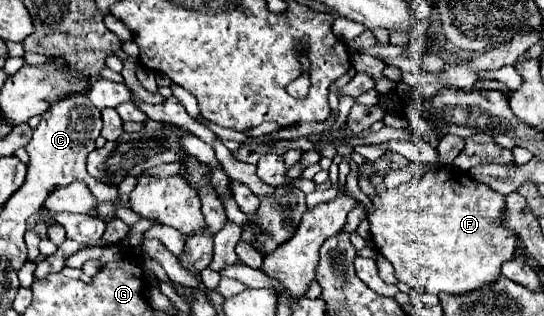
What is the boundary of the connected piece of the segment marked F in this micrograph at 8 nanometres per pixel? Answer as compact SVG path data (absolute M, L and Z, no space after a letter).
M442 166L424 172L416 182L404 182L396 188L388 188L372 198L372 210L368 214L370 238L374 248L392 262L398 282L408 284L414 290L430 294L464 294L494 282L500 276L502 262L510 260L516 250L516 232L500 226L500 214L504 212L504 196L490 190L486 184L476 182L468 172L456 166Z

